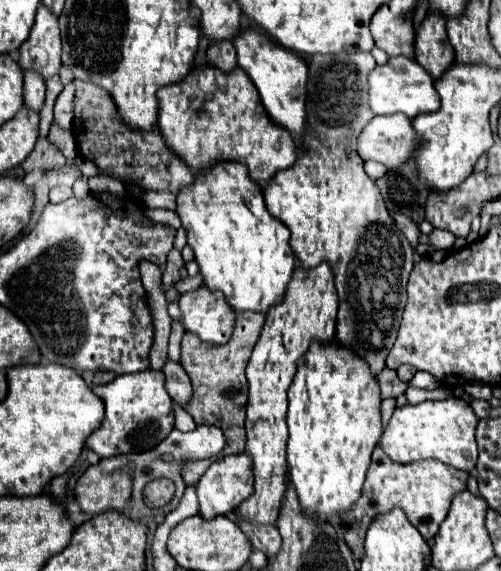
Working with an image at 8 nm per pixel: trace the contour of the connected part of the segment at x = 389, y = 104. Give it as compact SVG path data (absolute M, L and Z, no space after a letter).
M390 57L388 63L376 65L368 75L368 107L374 115L404 113L408 119L414 119L418 115L436 111L438 105L432 77L410 57Z

